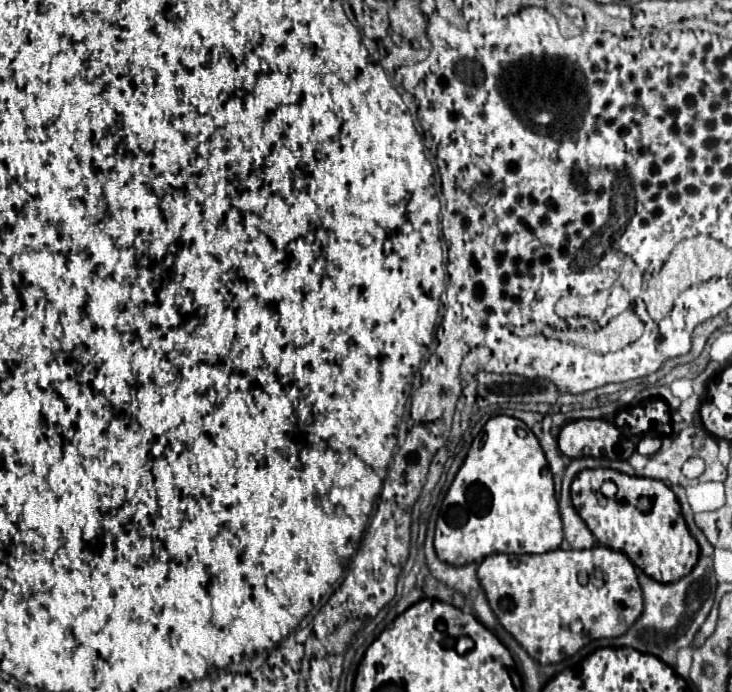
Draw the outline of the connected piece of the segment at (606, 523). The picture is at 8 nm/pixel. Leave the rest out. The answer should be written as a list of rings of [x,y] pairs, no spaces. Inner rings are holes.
[[[611,468],[583,470],[571,484],[571,500],[593,536],[607,548],[619,550],[657,582],[675,582],[687,576],[699,560],[699,544],[691,536],[673,490],[663,480],[629,476]],[[613,480],[619,488],[615,498],[601,494],[601,484]]]

